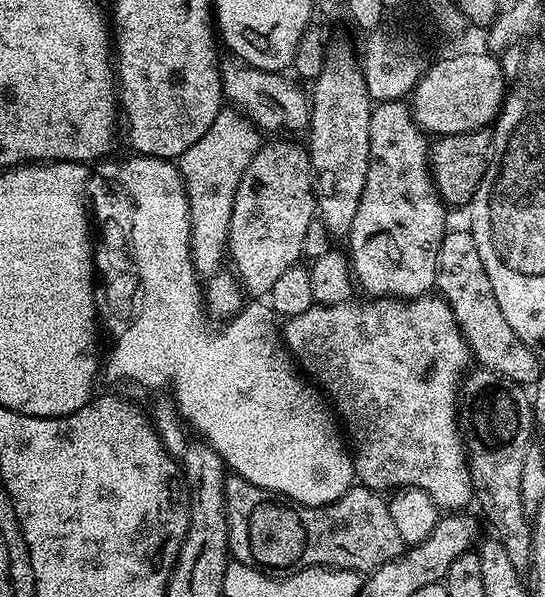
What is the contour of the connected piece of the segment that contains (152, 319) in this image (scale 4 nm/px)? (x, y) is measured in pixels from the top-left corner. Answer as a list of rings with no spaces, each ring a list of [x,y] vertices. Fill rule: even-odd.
[[[132,154],[129,157],[129,160],[122,161],[120,165],[105,163],[103,167],[105,166],[105,174],[117,176],[124,183],[121,184],[123,191],[135,194],[138,202],[138,210],[136,211],[136,256],[140,256],[140,272],[144,272],[144,284],[148,284],[148,308],[144,308],[144,316],[140,316],[140,324],[136,324],[136,328],[132,328],[132,332],[128,332],[128,336],[124,336],[124,340],[120,340],[120,348],[116,348],[116,360],[106,360],[106,372],[108,370],[109,374],[116,380],[133,380],[134,383],[141,384],[144,388],[170,390],[170,395],[176,401],[176,409],[180,413],[184,424],[190,426],[192,432],[193,430],[196,431],[200,435],[197,437],[203,443],[212,447],[235,475],[248,480],[254,486],[262,486],[266,490],[270,490],[272,493],[279,494],[281,497],[298,504],[309,504],[310,506],[333,504],[338,498],[342,498],[342,494],[346,494],[349,488],[353,487],[356,480],[356,465],[352,463],[352,453],[346,443],[345,433],[338,423],[335,411],[330,407],[329,401],[322,395],[321,389],[302,375],[292,353],[288,351],[285,345],[278,324],[276,328],[278,320],[271,307],[264,306],[260,316],[237,314],[225,323],[228,324],[225,328],[215,328],[212,325],[215,323],[213,323],[206,311],[202,280],[197,275],[191,258],[190,202],[187,198],[187,190],[184,188],[183,175],[173,161],[159,160],[157,156],[142,156],[139,154]]]

